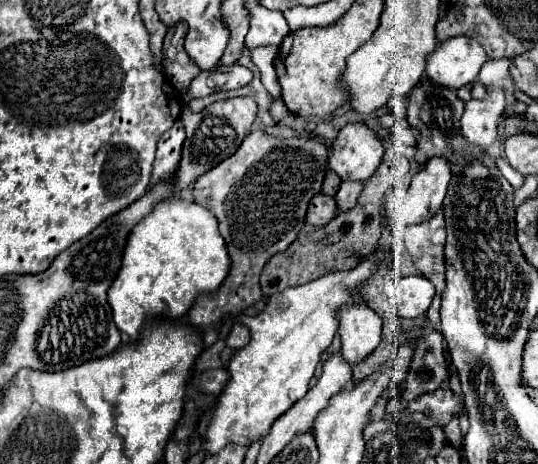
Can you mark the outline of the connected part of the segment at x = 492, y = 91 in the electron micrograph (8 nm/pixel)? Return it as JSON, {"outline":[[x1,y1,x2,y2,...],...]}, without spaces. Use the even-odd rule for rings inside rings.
{"outline":[[484,85,484,99,470,99,462,115,462,135,484,149,488,149,496,139,498,119,506,105,506,93,502,87]]}

